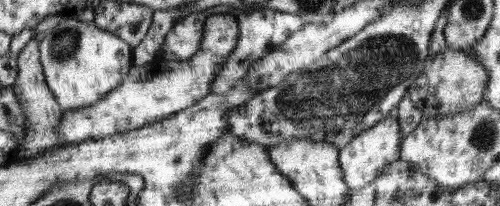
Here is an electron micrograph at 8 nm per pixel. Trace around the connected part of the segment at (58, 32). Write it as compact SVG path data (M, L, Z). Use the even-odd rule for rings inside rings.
M65 16L50 32L40 36L39 55L46 84L62 111L77 111L98 103L121 86L134 71L133 48L119 36L89 23Z

